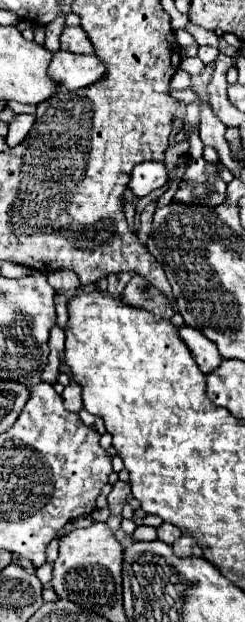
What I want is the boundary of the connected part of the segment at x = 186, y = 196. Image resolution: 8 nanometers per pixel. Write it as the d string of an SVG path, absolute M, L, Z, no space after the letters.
M193 130L189 138L189 164L185 168L185 178L177 188L173 202L197 204L197 206L219 206L225 200L225 188L219 174L219 164L209 164L203 158L203 148L199 140L199 130Z

